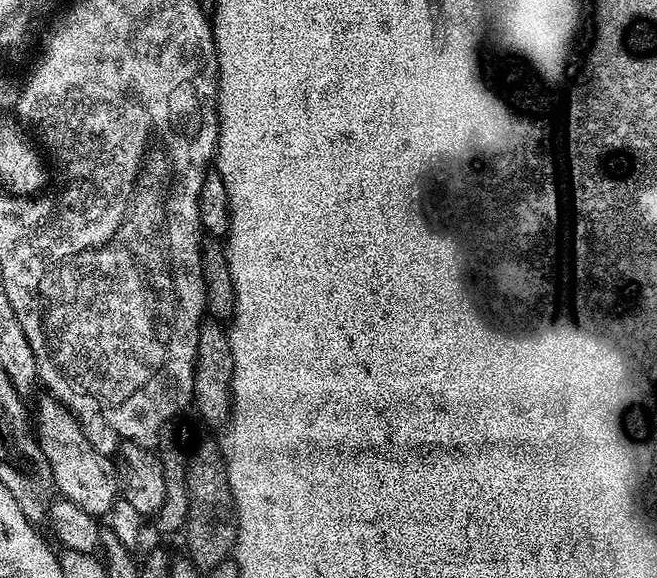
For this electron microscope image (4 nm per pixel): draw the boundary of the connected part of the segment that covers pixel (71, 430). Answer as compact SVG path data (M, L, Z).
M44 394L36 404L36 412L34 408L34 435L50 466L55 491L63 499L74 502L74 506L86 510L86 514L107 517L122 492L118 468L111 455L99 452L90 438L86 438L75 412L55 396Z

